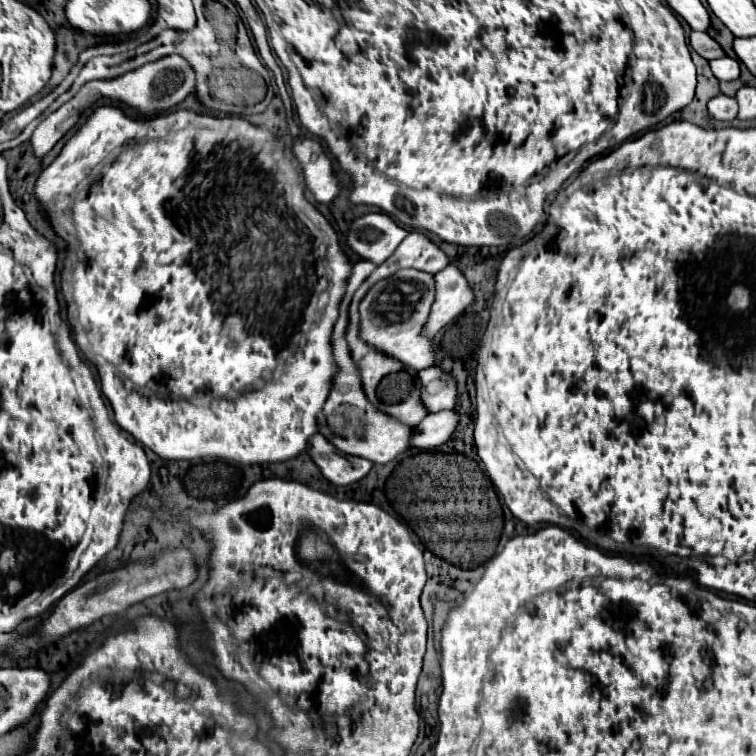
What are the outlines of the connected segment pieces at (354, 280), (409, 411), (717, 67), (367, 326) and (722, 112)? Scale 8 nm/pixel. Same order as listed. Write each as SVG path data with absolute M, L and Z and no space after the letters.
M361 260L361 262L357 262L357 264L353 266L353 276L349 278L349 286L347 286L347 294L345 294L345 298L343 298L343 304L345 304L345 302L351 302L355 290L369 278L369 274L371 274L375 268L377 268L377 266L371 264L371 262L367 262L367 260Z
M415 398L411 402L403 402L403 404L395 404L395 406L391 406L391 412L389 412L389 406L383 406L383 410L387 414L393 414L395 418L399 418L401 422L415 424L415 426L429 414L427 408L421 404L421 398Z
M723 56L719 60L711 60L711 72L715 74L717 80L737 80L739 78L739 62L729 58L729 56Z
M415 268L399 270L393 276L377 282L361 302L361 338L377 346L381 352L407 362L415 370L435 364L435 340L423 334L435 302L435 276Z
M719 94L719 96L711 98L709 104L707 104L707 108L709 108L709 114L715 120L731 122L731 120L737 118L737 102L735 102L735 98L729 98L725 94Z

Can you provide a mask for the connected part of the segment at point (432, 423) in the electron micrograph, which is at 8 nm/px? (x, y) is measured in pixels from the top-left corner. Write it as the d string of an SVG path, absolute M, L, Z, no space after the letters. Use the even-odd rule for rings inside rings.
M443 410L429 414L417 428L415 438L411 438L411 444L421 450L433 450L439 448L449 440L449 436L455 432L459 424L459 414L455 410Z

